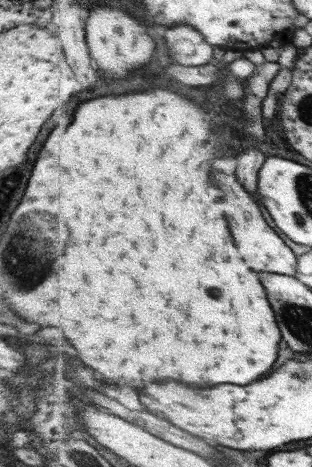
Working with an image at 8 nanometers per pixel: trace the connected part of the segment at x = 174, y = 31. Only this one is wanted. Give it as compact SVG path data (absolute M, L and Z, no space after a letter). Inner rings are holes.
M191 24L176 25L168 30L170 56L183 66L204 66L219 56L215 44L210 44L200 29Z

